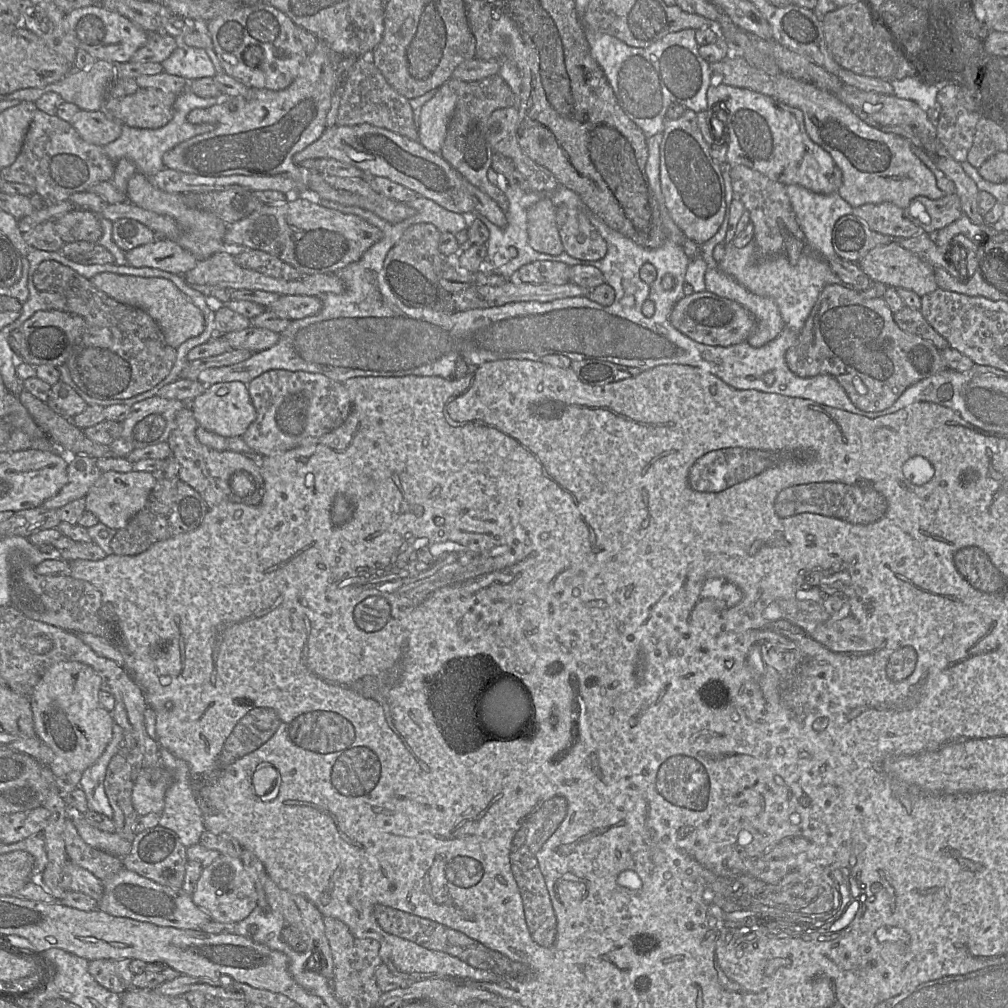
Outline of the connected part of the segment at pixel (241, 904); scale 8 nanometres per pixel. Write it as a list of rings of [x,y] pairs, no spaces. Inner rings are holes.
[[[222,854],[203,868],[191,896],[194,904],[207,912],[212,921],[221,923],[238,923],[248,917],[257,906],[255,883],[242,860]]]

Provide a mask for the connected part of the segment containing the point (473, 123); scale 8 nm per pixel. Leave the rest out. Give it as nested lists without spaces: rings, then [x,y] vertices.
[[[498,74],[478,81],[460,81],[451,78],[445,84],[455,92],[457,102],[448,123],[440,155],[468,182],[486,193],[506,212],[509,202],[504,191],[492,184],[487,175],[492,168],[494,154],[488,136],[488,120],[495,110],[518,105],[518,98]]]

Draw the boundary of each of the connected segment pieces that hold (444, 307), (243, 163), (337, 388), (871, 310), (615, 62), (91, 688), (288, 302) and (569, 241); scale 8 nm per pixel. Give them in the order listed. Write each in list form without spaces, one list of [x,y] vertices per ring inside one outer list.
[[[430,223],[410,226],[388,251],[383,272],[393,294],[406,306],[444,313],[459,312],[455,308],[452,294],[439,283],[442,270],[448,263],[448,258],[438,248],[440,236],[441,232]]]
[[[319,41],[315,50],[308,55],[294,81],[283,90],[250,88],[246,96],[225,98],[219,104],[208,108],[197,108],[188,115],[191,124],[210,123],[215,128],[194,136],[176,145],[163,155],[165,168],[201,176],[280,176],[291,178],[306,186],[320,198],[345,206],[357,206],[369,210],[389,223],[401,222],[415,214],[415,209],[406,203],[397,202],[376,192],[369,185],[369,177],[341,178],[308,170],[294,164],[293,156],[316,141],[326,130],[326,116],[336,90],[336,70],[341,56],[324,41]]]
[[[270,370],[248,385],[256,419],[241,436],[258,455],[272,456],[306,445],[341,426],[352,409],[352,400],[343,383],[319,373]]]
[[[831,284],[819,294],[795,344],[785,354],[789,369],[799,377],[830,375],[844,388],[859,409],[878,412],[892,406],[911,385],[946,369],[936,346],[918,335],[900,329],[883,297],[864,298],[845,284]]]
[[[584,25],[591,55],[602,68],[619,105],[625,114],[643,131],[647,139],[664,132],[664,122],[668,108],[680,104],[696,113],[708,109],[707,91],[713,85],[713,73],[710,64],[699,53],[695,30],[684,29],[669,33],[646,48],[631,47],[614,36],[594,31]]]
[[[62,661],[50,666],[30,696],[37,736],[63,758],[72,771],[83,773],[103,754],[113,736],[111,712],[100,703],[100,676],[90,666]]]
[[[281,295],[266,310],[270,310],[281,318],[292,320],[303,319],[317,314],[322,308],[321,299],[307,295]]]
[[[557,208],[556,221],[564,251],[579,260],[600,260],[608,250],[607,242],[580,210]]]

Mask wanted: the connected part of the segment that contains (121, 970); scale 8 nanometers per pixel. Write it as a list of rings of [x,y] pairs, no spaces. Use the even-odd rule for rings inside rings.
[[[98,959],[89,961],[88,972],[102,987],[118,995],[132,988],[134,974],[130,971],[131,960]]]

